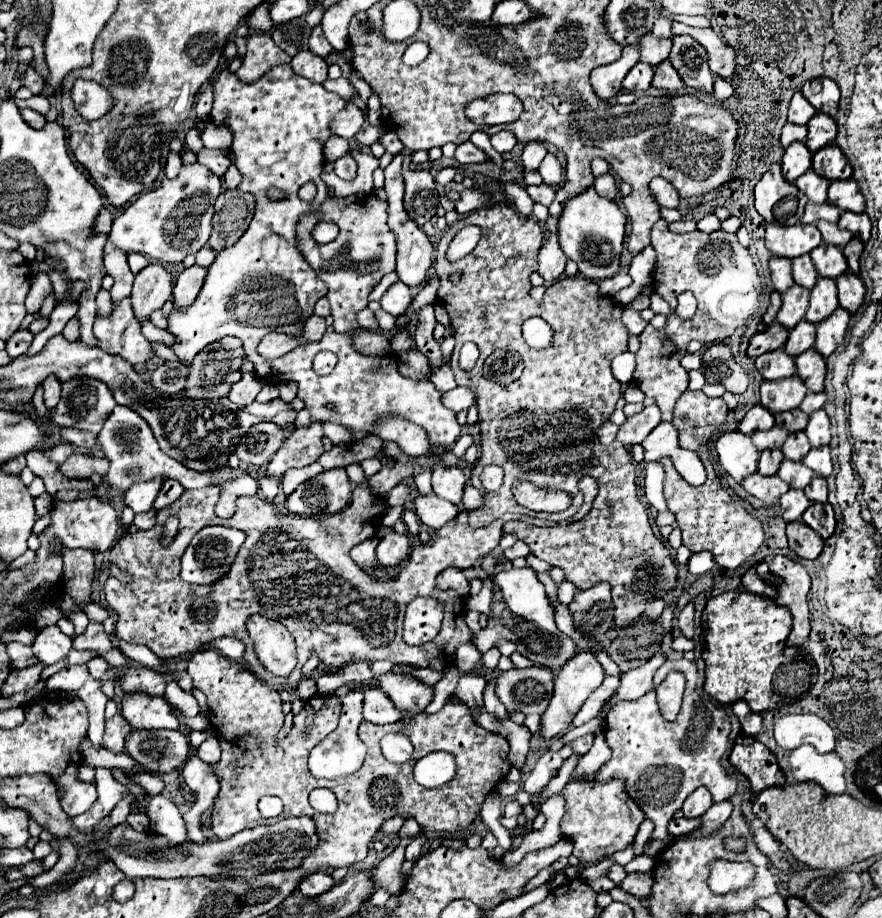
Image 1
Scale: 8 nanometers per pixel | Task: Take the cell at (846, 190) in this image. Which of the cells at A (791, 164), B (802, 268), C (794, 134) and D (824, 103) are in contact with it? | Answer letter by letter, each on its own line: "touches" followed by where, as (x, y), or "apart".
A: apart
B: apart
C: apart
D: apart

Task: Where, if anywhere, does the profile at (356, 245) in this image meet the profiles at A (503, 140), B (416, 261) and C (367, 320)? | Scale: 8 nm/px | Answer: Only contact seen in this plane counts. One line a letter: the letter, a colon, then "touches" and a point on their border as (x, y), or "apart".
A: apart
B: touches (393, 235)
C: touches (357, 314)

